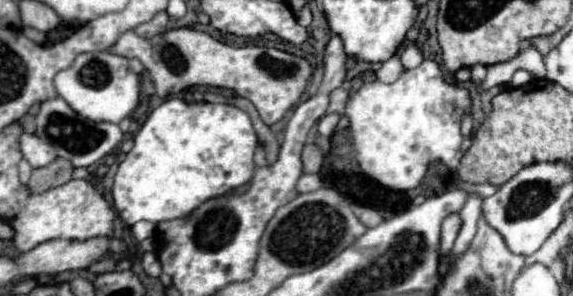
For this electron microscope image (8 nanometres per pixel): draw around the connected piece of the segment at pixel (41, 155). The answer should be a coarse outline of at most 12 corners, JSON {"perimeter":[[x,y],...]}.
{"perimeter":[[20,135],[20,149],[32,167],[46,167],[58,157],[36,135]]}

